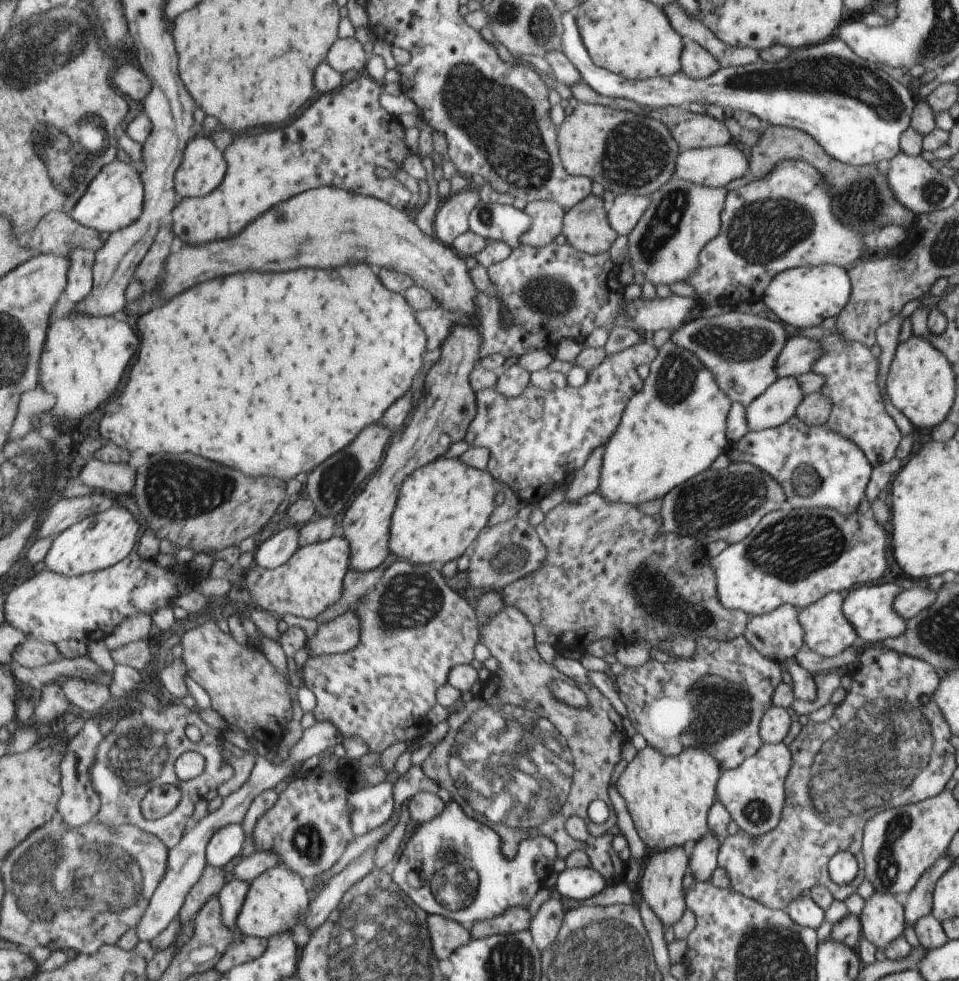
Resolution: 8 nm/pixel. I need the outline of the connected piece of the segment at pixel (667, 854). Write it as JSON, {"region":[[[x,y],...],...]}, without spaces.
{"region":[[[681,847],[658,851],[644,868],[644,874],[636,883],[637,900],[642,900],[659,919],[664,930],[676,924],[684,912],[684,892],[682,892],[682,878],[689,868],[688,856]]]}

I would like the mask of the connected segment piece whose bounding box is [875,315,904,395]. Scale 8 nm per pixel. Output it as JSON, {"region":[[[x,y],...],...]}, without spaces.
{"region":[[[901,315],[889,321],[886,325],[880,326],[875,333],[877,346],[880,346],[881,354],[878,357],[880,362],[880,384],[885,395],[887,376],[890,372],[891,363],[895,358],[899,344],[899,333],[903,322]]]}

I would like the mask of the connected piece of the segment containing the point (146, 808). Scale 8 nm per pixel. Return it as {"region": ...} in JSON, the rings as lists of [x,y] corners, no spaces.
{"region":[[[158,785],[149,791],[143,802],[143,814],[146,819],[160,819],[175,812],[183,791],[177,785]]]}

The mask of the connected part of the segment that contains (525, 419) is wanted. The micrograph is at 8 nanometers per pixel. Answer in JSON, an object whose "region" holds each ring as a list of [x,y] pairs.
{"region":[[[652,340],[622,349],[620,354],[608,354],[601,364],[588,373],[586,384],[580,387],[564,386],[561,389],[542,391],[541,387],[530,384],[518,398],[506,398],[494,389],[478,391],[478,412],[463,440],[469,447],[483,447],[489,451],[487,470],[494,478],[503,482],[526,504],[535,504],[550,498],[554,490],[571,482],[571,475],[581,470],[599,447],[604,447],[616,433],[629,402],[641,393],[645,382],[637,374],[637,366],[650,365],[658,356],[659,349]]]}

